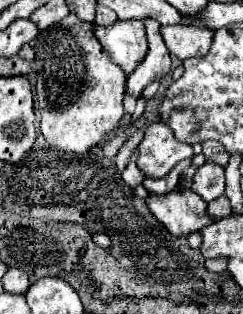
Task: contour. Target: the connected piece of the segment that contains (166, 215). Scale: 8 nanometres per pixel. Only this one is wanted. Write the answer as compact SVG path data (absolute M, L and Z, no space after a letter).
M175 188L163 196L149 194L147 206L175 236L187 236L213 222L213 218L207 216L207 204L189 188Z

